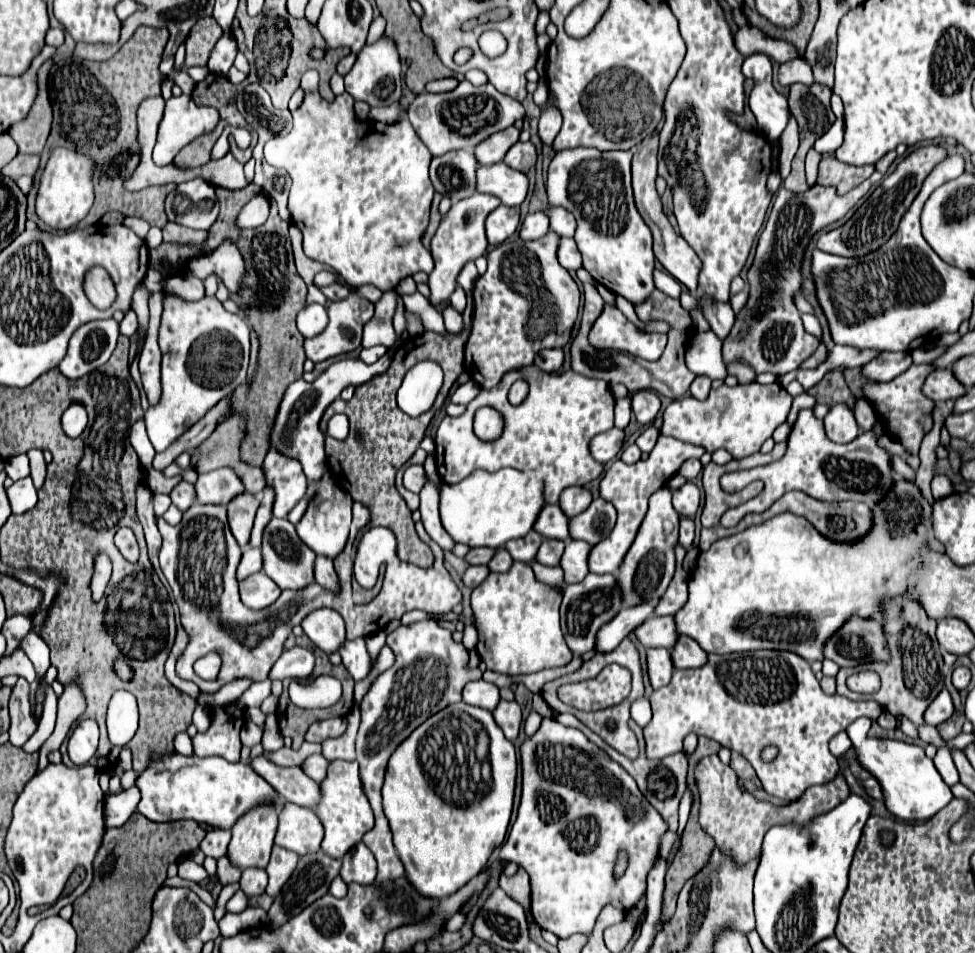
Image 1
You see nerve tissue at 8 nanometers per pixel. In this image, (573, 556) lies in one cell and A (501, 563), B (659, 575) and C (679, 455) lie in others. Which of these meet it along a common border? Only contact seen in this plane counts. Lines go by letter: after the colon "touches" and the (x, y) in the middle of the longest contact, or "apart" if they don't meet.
A: apart
B: apart
C: touches (588, 560)

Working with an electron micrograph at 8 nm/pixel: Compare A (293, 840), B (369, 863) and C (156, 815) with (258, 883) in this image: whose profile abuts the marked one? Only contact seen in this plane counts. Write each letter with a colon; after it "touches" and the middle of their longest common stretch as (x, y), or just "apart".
A: apart
B: apart
C: apart

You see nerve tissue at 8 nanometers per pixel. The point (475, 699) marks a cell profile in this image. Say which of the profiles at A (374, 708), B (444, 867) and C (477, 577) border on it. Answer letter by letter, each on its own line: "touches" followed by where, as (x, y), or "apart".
A: touches (466, 684)
B: touches (476, 706)
C: apart

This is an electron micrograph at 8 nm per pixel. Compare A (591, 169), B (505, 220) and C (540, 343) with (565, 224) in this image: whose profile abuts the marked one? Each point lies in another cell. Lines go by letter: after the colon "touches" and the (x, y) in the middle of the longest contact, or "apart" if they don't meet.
A: touches (572, 215)
B: apart
C: touches (556, 232)

